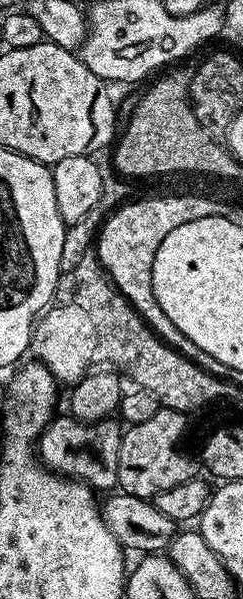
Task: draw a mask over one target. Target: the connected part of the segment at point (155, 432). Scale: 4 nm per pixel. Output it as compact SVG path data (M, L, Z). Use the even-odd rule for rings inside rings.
M156 408L152 417L143 422L132 424L122 434L119 443L119 472L117 485L124 493L154 499L158 493L169 487L177 487L188 480L187 461L183 458L183 449L179 444L183 441L183 432L187 429L188 418L176 409Z

